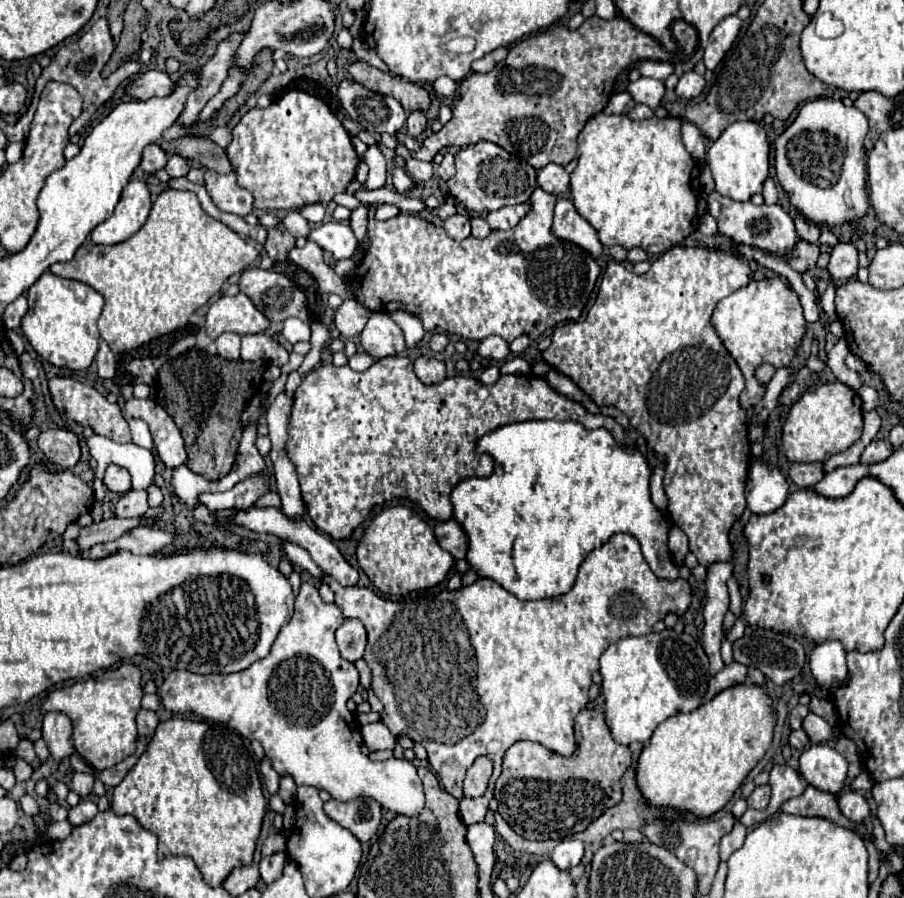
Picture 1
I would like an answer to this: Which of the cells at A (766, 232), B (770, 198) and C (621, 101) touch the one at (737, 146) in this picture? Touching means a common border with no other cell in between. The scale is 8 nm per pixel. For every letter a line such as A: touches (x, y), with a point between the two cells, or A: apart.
A: touches (731, 198)
B: touches (763, 184)
C: apart

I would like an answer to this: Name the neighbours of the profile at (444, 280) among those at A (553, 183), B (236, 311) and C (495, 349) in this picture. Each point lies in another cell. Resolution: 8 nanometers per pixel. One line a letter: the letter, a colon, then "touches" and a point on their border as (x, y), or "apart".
A: touches (547, 191)
B: apart
C: touches (497, 336)

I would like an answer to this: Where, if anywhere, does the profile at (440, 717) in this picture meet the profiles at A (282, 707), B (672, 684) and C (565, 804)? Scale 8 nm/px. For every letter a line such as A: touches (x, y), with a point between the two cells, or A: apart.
A: touches (339, 608)
B: touches (618, 640)
C: touches (543, 746)

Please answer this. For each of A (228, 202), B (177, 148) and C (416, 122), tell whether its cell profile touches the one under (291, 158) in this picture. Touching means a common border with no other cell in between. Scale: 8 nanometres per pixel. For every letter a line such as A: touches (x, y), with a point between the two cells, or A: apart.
A: touches (244, 188)
B: touches (229, 159)
C: apart

